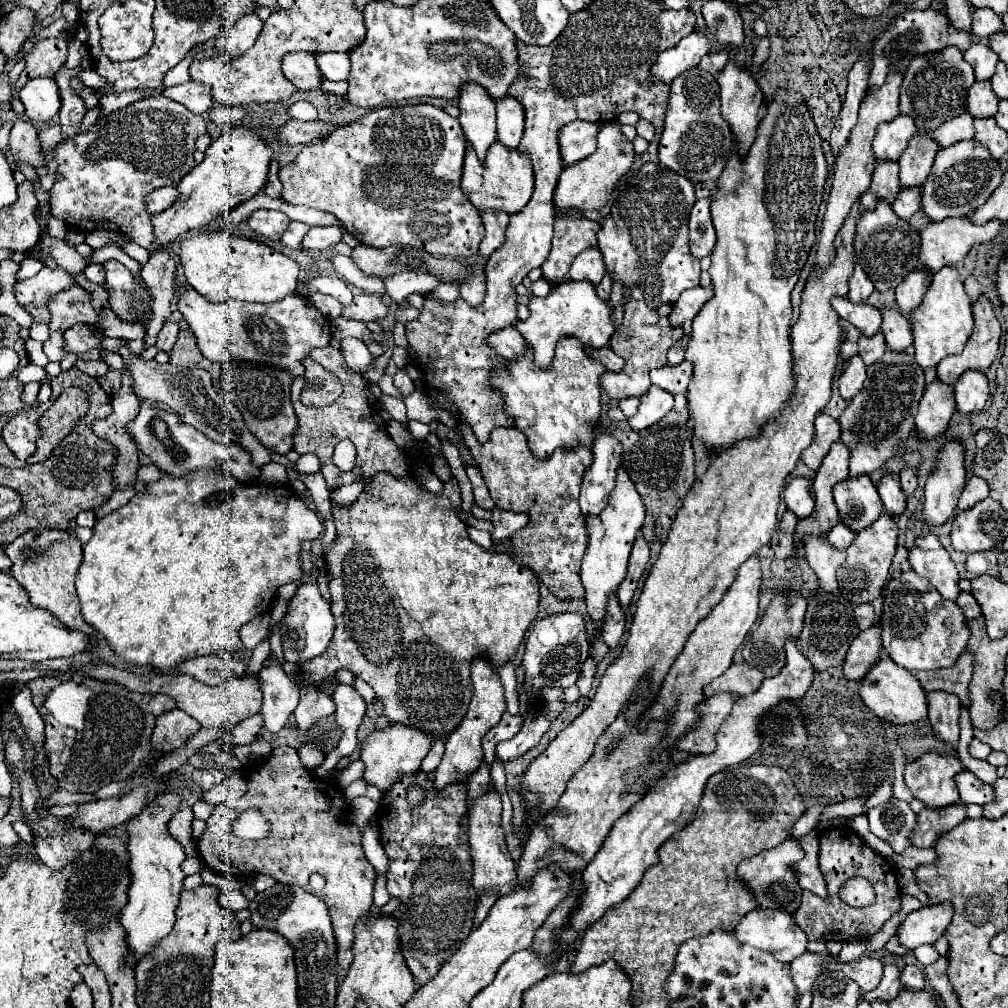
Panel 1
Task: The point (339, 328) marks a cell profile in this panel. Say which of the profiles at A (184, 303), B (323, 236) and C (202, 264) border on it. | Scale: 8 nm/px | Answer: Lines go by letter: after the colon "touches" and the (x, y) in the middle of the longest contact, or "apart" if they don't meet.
A: touches (330, 328)
B: apart
C: apart

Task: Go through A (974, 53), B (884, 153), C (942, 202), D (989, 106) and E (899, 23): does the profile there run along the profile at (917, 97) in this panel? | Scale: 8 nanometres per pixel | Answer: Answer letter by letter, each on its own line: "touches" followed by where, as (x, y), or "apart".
A: touches (969, 65)
B: touches (912, 120)
C: apart
D: touches (967, 96)
E: touches (937, 50)

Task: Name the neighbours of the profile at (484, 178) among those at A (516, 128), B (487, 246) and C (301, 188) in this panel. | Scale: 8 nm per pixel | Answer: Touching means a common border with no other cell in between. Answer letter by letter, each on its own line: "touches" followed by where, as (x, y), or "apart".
A: touches (505, 146)
B: touches (496, 210)
C: touches (460, 185)

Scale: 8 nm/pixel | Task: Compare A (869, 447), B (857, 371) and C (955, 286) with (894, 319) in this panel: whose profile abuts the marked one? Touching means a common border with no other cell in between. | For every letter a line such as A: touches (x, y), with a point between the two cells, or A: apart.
A: touches (899, 353)
B: apart
C: touches (912, 335)

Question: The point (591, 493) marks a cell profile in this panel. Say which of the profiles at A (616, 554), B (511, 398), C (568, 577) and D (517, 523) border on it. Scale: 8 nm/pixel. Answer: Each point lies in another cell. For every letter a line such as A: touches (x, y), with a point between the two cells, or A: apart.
A: touches (609, 496)
B: touches (593, 440)
C: touches (580, 485)
D: apart

